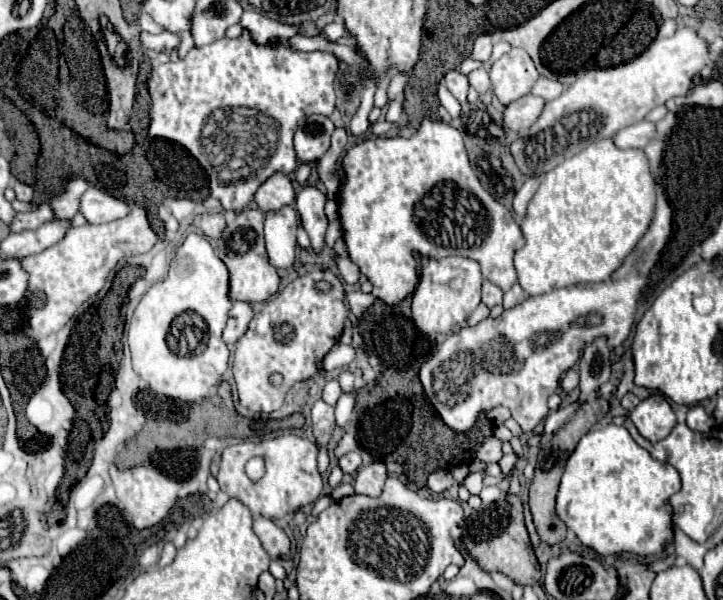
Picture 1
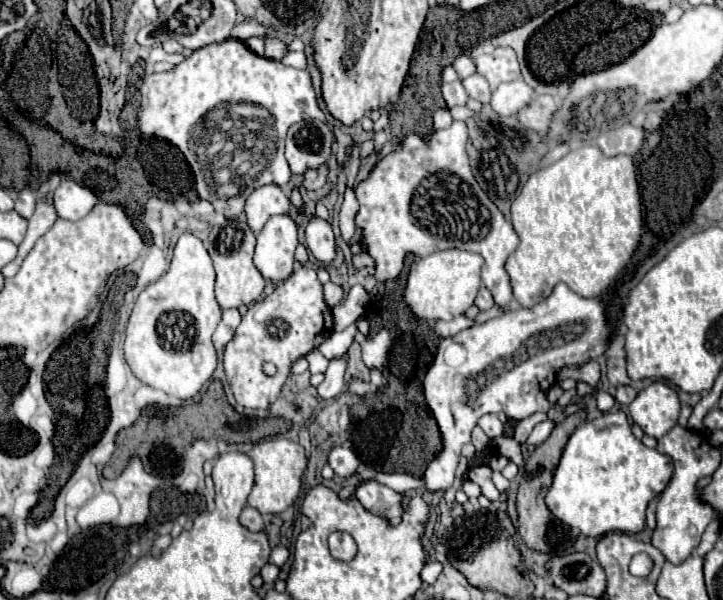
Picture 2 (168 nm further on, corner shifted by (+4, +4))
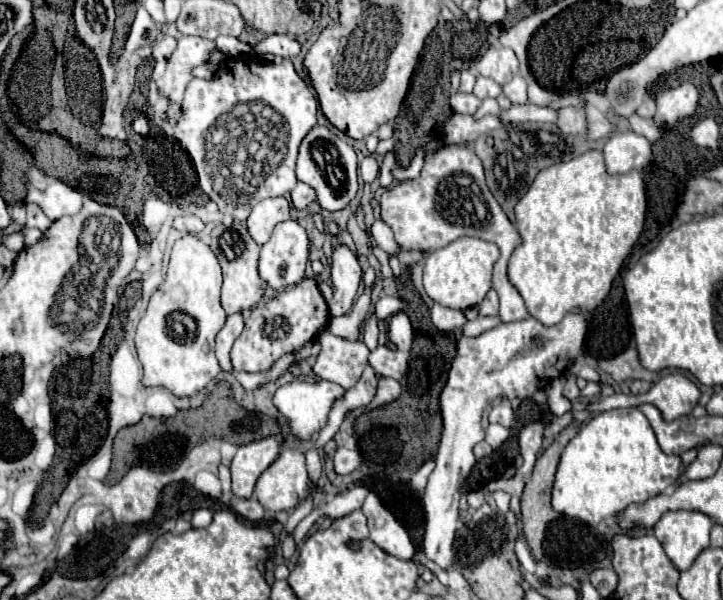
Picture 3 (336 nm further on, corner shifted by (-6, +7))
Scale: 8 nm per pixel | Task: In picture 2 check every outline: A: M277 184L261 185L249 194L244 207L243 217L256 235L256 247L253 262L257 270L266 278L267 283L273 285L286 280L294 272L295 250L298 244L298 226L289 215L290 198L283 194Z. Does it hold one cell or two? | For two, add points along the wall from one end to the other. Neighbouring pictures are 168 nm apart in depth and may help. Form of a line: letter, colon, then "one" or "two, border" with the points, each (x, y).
A: two, border (287, 213), (271, 215), (255, 234)

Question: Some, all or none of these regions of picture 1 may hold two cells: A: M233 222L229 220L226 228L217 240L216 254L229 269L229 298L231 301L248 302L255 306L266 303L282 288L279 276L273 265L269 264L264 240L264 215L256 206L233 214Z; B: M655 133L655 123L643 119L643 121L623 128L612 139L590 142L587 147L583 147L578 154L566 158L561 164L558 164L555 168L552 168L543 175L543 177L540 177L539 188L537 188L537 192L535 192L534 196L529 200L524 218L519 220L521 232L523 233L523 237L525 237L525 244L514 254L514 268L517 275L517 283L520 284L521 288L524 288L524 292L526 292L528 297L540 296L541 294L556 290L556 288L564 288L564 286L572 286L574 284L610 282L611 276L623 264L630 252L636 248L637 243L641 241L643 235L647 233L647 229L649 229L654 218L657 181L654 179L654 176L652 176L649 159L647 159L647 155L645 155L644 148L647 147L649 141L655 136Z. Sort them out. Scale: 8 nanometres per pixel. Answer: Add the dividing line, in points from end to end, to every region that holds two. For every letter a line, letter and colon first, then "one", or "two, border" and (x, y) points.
A: one
B: two, border (612, 139), (620, 149), (638, 148), (643, 150)

